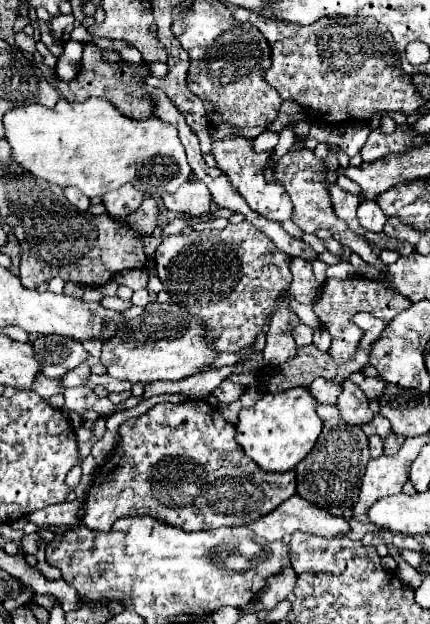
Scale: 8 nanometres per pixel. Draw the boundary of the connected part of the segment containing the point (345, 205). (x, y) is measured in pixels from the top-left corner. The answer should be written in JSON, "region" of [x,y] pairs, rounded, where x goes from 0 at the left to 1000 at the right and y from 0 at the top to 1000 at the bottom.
{"region":[[[770,295],[765,304],[770,304],[770,324],[779,333],[779,343],[798,349],[802,356],[826,356],[826,337],[835,330],[835,314],[821,308],[802,308],[784,295]]]}

